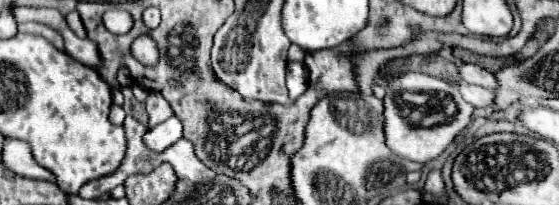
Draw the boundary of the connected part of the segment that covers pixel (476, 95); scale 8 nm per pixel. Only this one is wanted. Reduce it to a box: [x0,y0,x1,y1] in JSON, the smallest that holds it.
[458,82,494,108]

